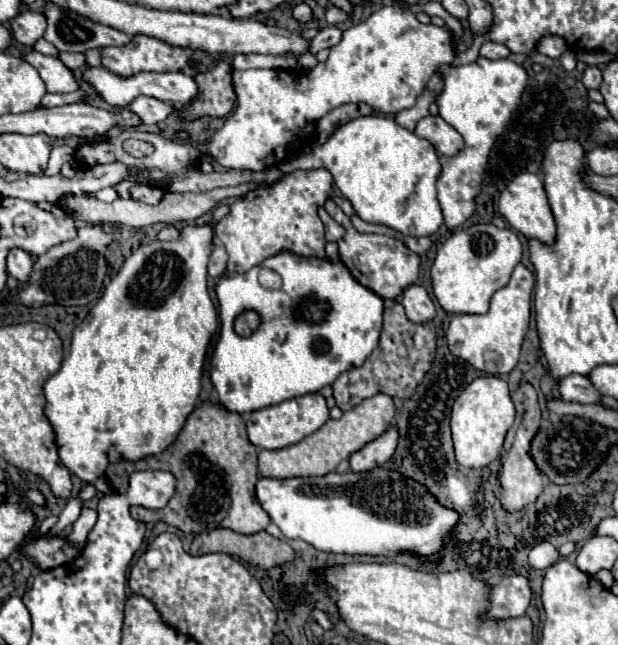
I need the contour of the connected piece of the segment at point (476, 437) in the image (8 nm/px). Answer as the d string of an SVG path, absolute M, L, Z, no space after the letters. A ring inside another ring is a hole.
M495 375L477 377L465 387L465 391L455 399L451 411L451 431L455 457L463 467L487 467L495 461L503 449L503 439L507 429L513 425L515 405L509 397L509 387L503 379Z

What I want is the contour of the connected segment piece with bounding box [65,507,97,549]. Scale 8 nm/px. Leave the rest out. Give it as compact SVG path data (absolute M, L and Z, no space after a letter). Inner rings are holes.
M83 507L79 519L73 523L73 529L71 529L71 533L65 537L65 541L67 541L71 547L75 547L75 549L83 549L85 539L87 539L87 535L89 535L89 531L93 529L95 521L97 521L97 511L95 511L95 509L89 509L89 507Z

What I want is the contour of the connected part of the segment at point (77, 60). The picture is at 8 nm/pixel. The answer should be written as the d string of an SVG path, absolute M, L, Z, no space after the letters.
M61 53L59 59L73 71L77 71L79 67L85 65L85 53Z

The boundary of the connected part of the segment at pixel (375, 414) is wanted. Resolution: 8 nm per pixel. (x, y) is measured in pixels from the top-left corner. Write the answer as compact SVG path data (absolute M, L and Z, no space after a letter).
M377 393L375 397L365 399L355 409L343 413L341 419L329 419L321 429L307 435L303 441L259 453L259 475L273 477L273 479L291 479L291 477L321 477L329 471L335 471L343 459L349 459L351 453L359 451L365 443L377 439L395 419L395 405L393 399L385 393Z

